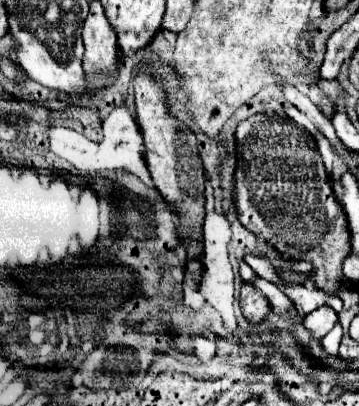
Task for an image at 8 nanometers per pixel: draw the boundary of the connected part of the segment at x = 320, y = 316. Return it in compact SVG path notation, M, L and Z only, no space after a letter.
M320 306L320 308L312 310L306 316L304 324L312 332L312 336L322 338L322 336L326 336L332 330L332 326L336 324L336 320L338 320L338 316L336 316L336 312L330 306Z

